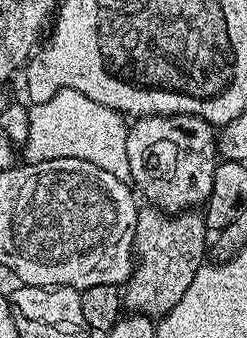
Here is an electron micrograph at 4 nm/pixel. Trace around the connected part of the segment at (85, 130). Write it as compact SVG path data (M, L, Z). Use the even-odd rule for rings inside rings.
M61 88L51 98L34 103L29 108L27 142L23 146L24 159L43 162L51 158L83 158L115 174L115 178L128 181L128 133L129 124L122 113L99 102L91 102L91 98L87 98L87 94L79 94L79 90Z

